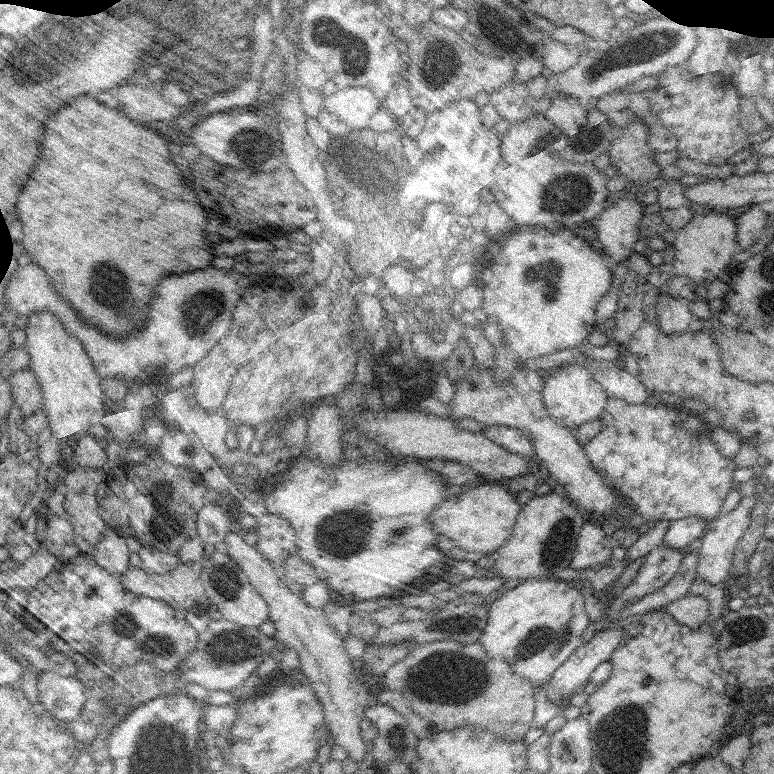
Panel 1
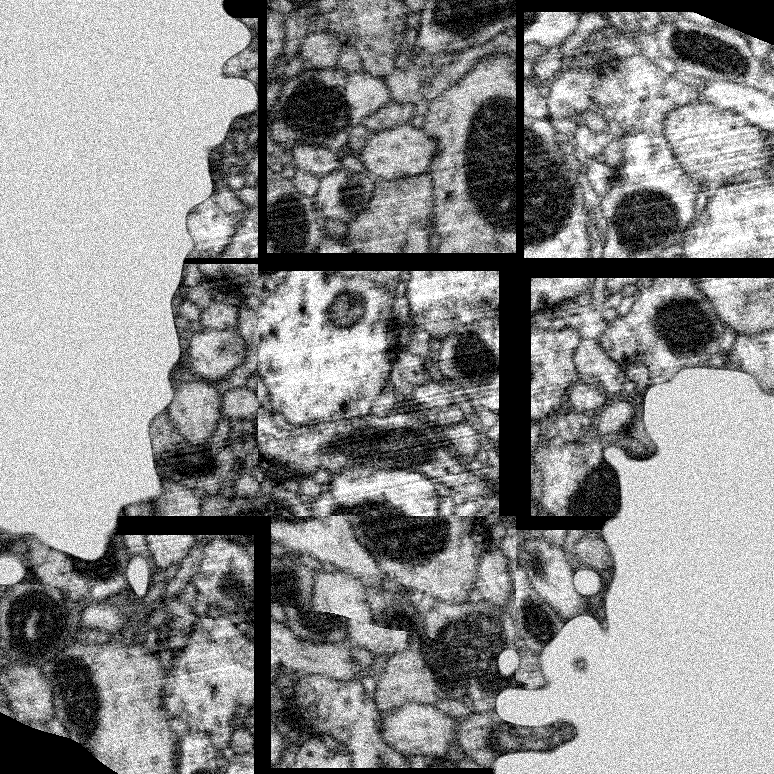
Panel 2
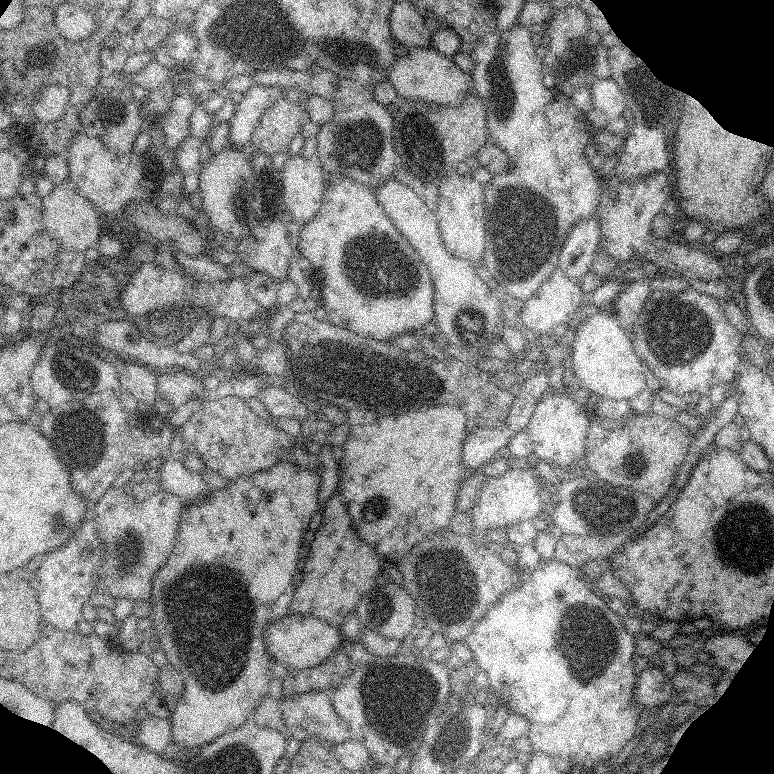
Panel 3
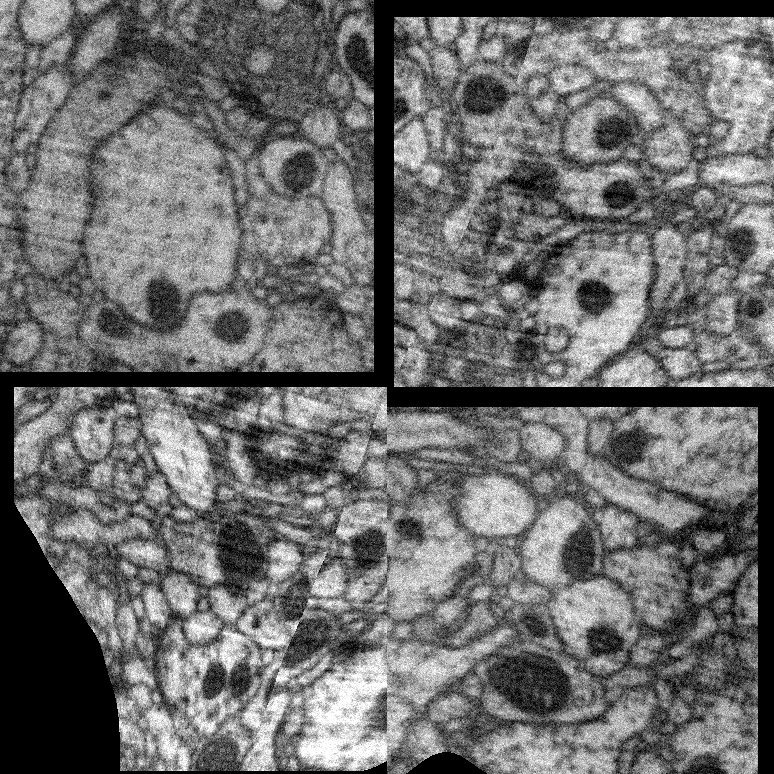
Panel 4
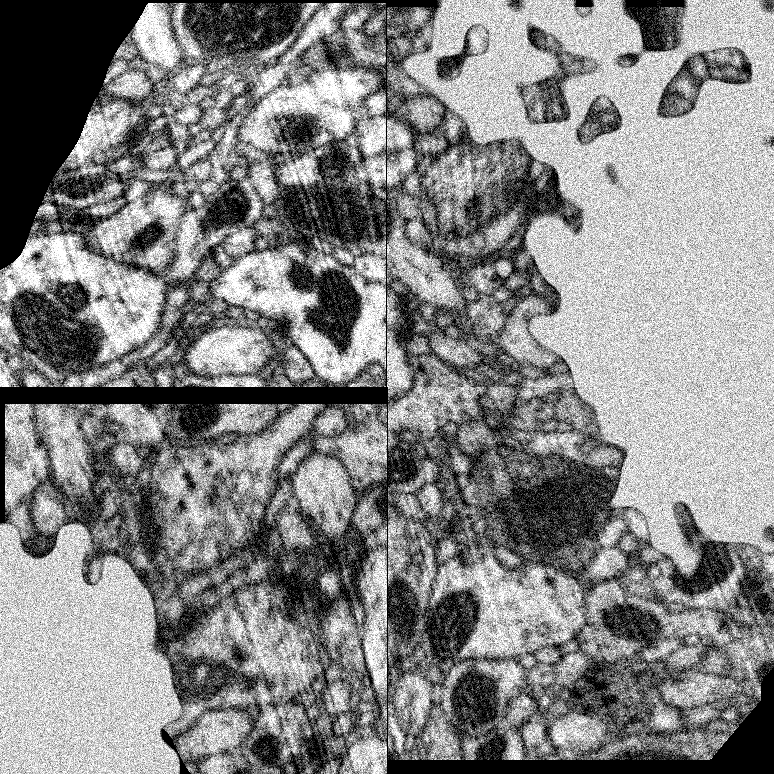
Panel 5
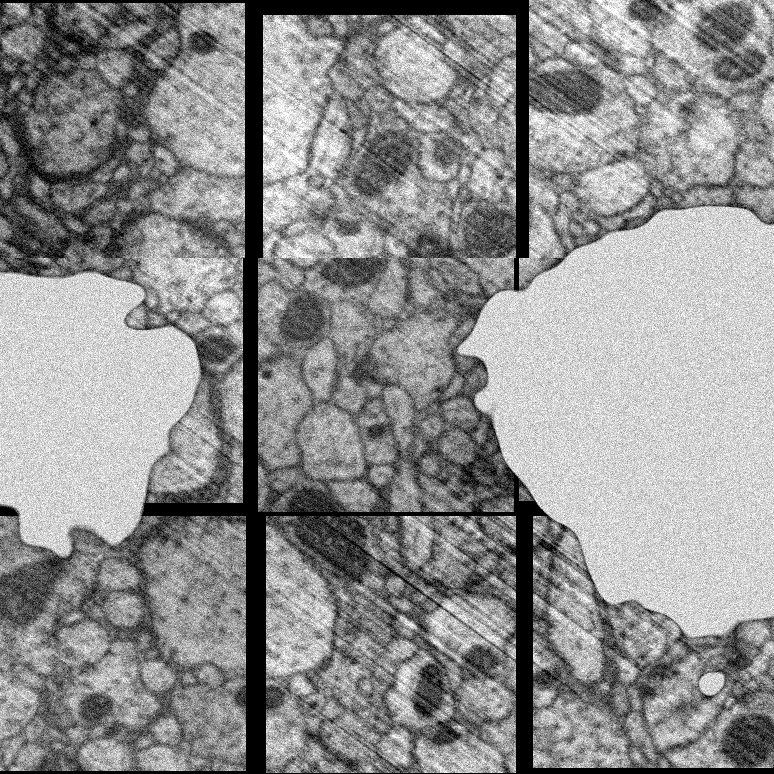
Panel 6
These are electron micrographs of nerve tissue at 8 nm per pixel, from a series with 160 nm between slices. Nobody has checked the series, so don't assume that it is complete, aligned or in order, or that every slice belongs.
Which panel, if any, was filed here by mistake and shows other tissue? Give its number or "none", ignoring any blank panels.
6

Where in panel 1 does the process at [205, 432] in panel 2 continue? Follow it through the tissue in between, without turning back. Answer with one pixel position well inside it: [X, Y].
[544, 542]

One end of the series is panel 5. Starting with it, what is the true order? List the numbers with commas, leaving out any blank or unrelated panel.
5, 1, 4, 3, 2

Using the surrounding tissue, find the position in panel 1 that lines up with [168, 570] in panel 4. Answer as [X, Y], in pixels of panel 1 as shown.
[85, 521]

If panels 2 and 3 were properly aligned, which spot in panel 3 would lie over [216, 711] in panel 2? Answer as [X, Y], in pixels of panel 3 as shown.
[626, 167]

